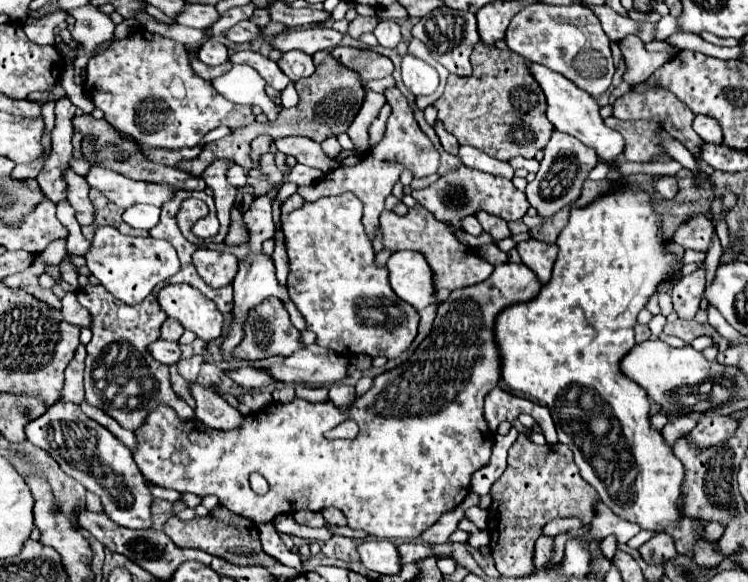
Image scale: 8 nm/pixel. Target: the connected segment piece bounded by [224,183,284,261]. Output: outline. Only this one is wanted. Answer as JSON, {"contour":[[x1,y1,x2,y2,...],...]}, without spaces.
{"contour":[[284,183,274,185,266,195,254,199,250,209,244,213,246,229,250,231,250,245,242,247,228,247,224,245,224,251,234,253,238,261,244,261,252,253,262,253,262,241,274,235,274,223,272,223,272,197,280,191]]}

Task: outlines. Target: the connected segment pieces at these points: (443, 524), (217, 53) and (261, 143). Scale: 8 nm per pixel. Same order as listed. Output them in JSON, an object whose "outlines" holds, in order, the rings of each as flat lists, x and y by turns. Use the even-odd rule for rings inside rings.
{"outlines":[[[456,507,448,513,444,513,428,531,424,531,420,537,426,541,426,543,446,543,450,539,450,535,458,529,458,521,462,519,464,515,464,509,462,507]],[[208,39,202,47,200,47,200,51,198,51,198,59,202,61,202,63,206,63,206,65,222,65,222,63,226,63,228,61,228,49,226,49,226,45,222,43,222,41,218,41,218,39]],[[258,135,252,143,252,157,258,159,260,155,268,153,270,151,270,145,272,145,272,137,266,137,266,135]]]}

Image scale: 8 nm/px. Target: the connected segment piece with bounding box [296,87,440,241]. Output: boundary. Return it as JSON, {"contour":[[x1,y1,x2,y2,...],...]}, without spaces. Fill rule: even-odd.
{"contour":[[398,87,386,89,384,97,386,97,388,105,392,107,392,113,386,123,386,133,378,141,378,145,368,149,356,165,350,165,350,167,340,165,338,169,328,171,324,175,324,181,318,181,314,187,298,187,298,191,296,191,304,201,316,201,320,197,340,195,344,191,352,191,354,195,358,195,360,201,364,203,364,229,366,229,370,241,376,239,376,233,380,229,378,217,384,211,384,199,390,195,394,183,400,179,400,173,404,169,408,169,408,171,412,171,412,175,416,179,420,179,420,177,428,177,428,175,436,173,440,167,440,155,438,155,436,147,432,145,432,141,428,139,428,135,416,123,414,111,408,105,408,99,400,93]]}

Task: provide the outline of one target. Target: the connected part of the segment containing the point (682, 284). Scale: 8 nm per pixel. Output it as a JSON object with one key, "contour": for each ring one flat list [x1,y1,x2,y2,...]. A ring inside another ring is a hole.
{"contour":[[702,261,692,275,680,279,672,287,670,297,674,303,674,311,678,313,680,319,692,319,696,315,704,287,706,287,706,269,704,269,704,261]]}

